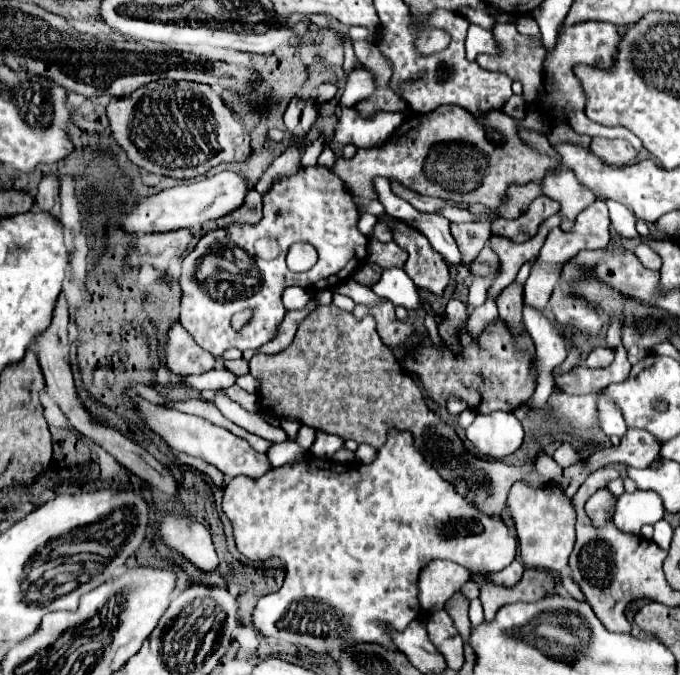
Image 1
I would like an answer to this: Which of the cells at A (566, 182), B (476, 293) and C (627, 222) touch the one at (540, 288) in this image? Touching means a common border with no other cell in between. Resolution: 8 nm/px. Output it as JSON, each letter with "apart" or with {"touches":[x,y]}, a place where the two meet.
{"A":{"touches":[584,209]},"B":"apart","C":{"touches":[608,214]}}

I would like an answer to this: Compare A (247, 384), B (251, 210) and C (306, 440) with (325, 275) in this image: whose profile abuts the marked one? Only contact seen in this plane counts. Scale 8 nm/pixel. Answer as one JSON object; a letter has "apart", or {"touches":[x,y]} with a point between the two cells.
{"A":"apart","B":{"touches":[238,222]},"C":"apart"}

